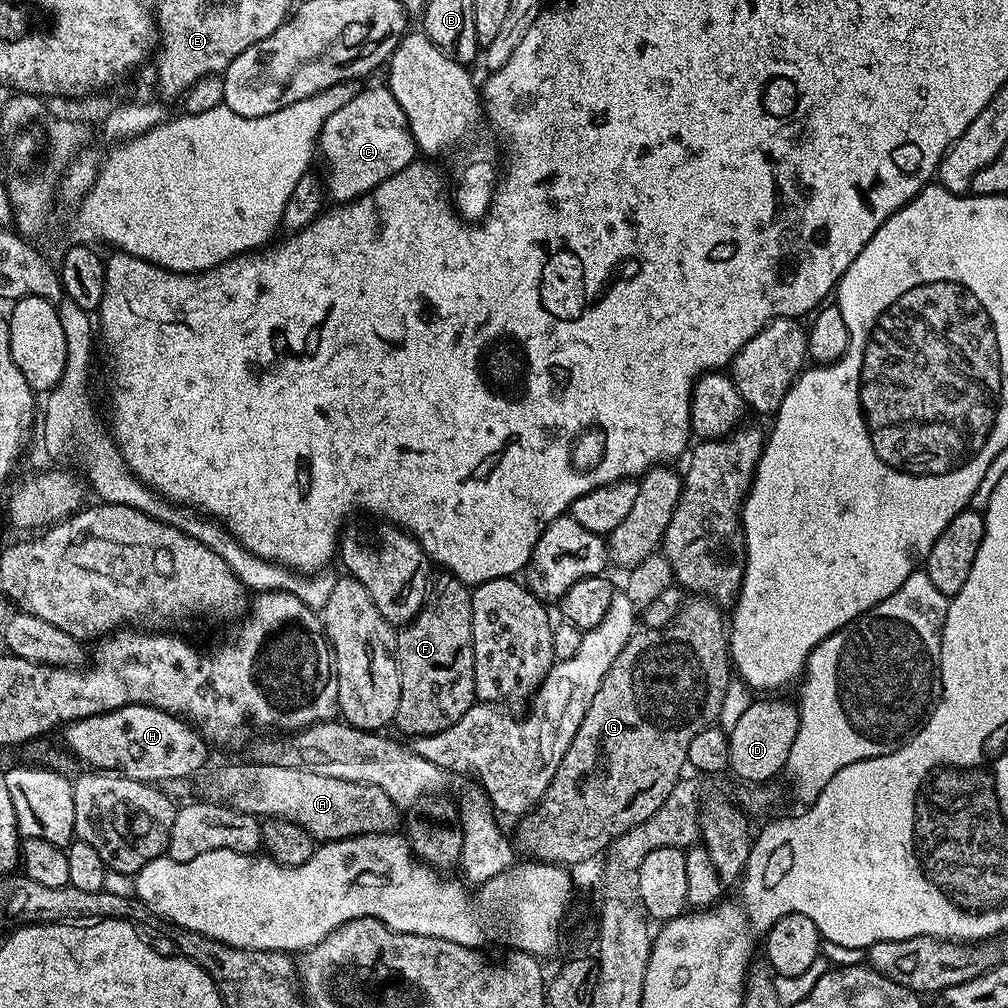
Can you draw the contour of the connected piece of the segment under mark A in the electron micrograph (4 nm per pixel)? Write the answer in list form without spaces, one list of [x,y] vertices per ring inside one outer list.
[[[243,763],[228,764],[213,774],[211,799],[215,803],[257,818],[289,820],[307,830],[316,842],[386,834],[401,827],[401,809],[378,786],[325,778],[294,766]]]

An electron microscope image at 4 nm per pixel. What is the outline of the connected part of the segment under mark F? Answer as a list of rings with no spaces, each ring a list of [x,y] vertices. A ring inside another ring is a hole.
[[[440,574],[417,614],[396,634],[400,697],[394,721],[408,738],[433,736],[454,726],[477,703],[474,686],[472,593],[457,576]]]

